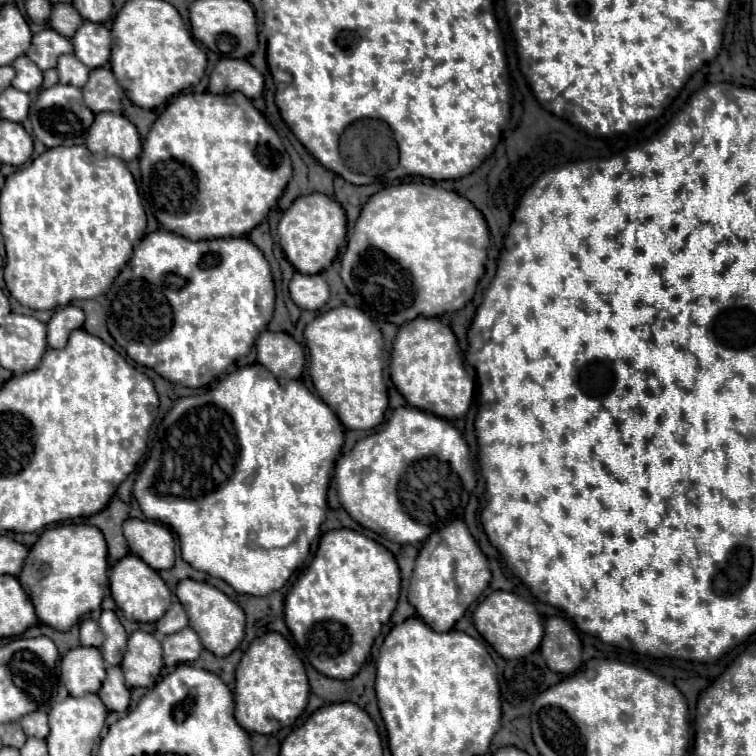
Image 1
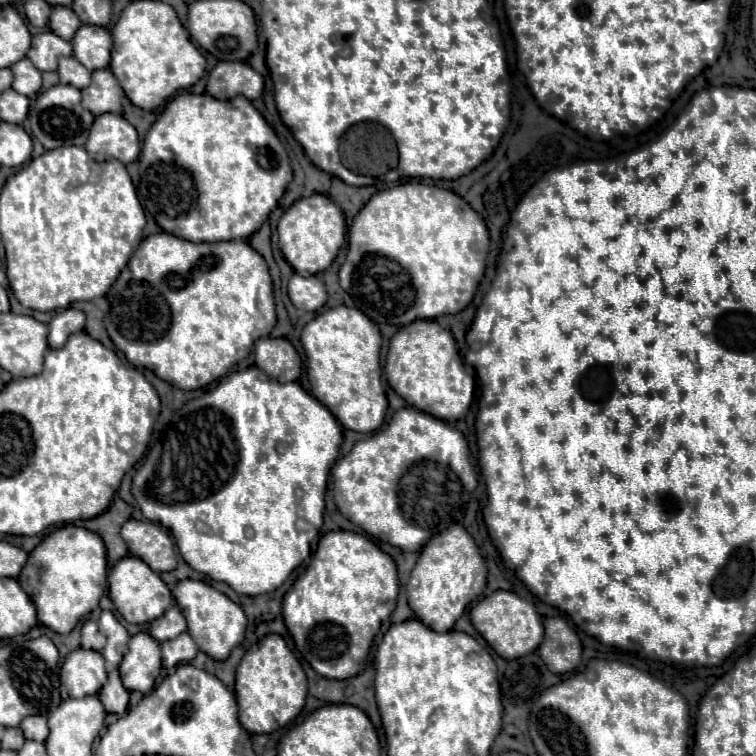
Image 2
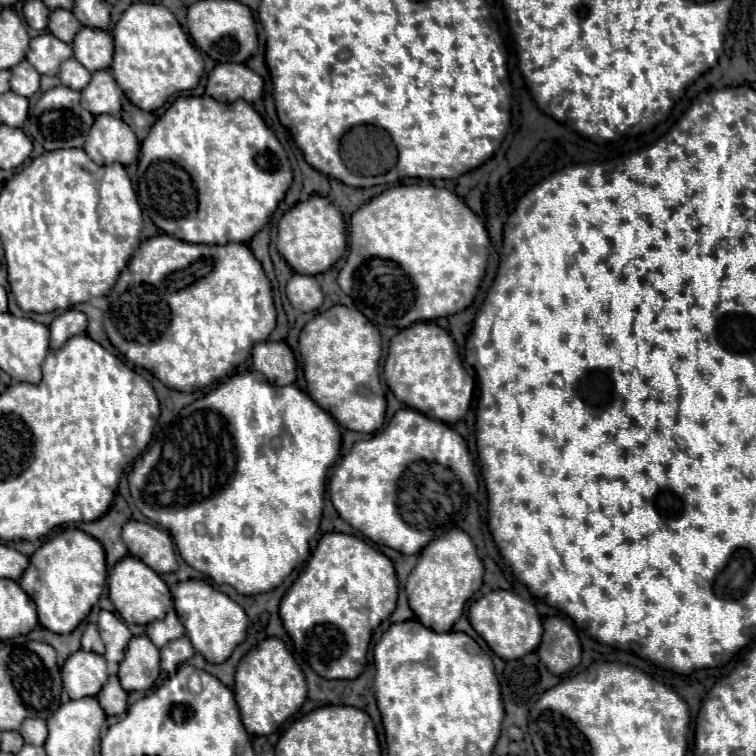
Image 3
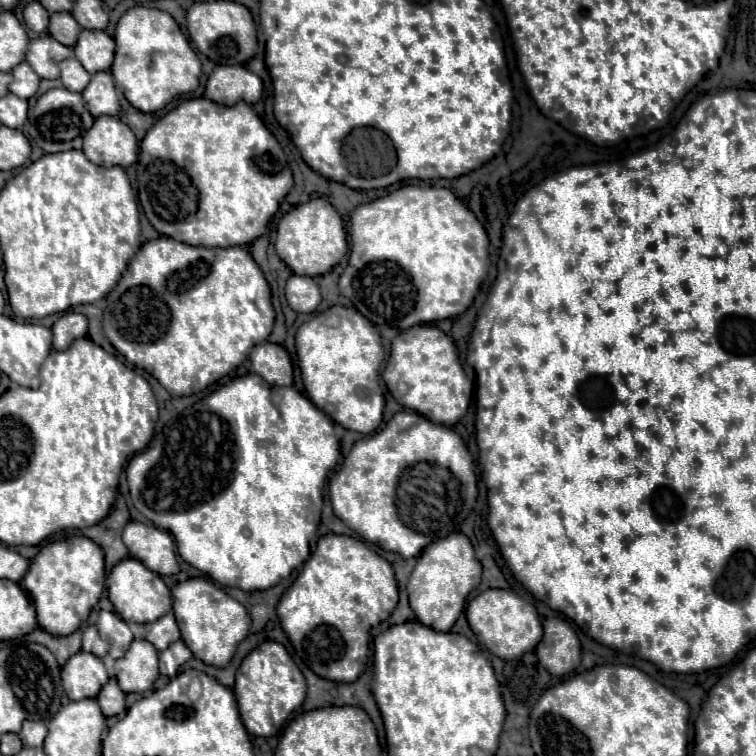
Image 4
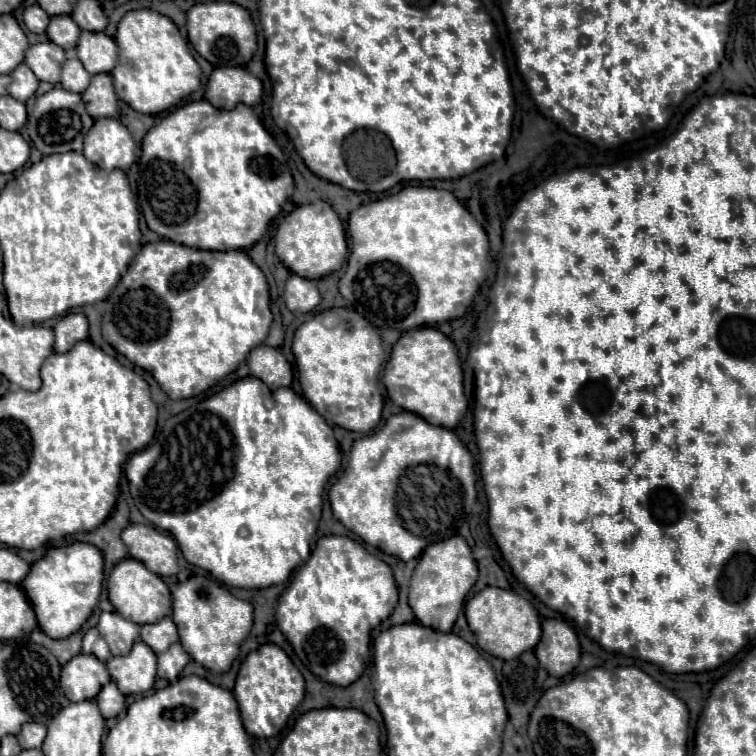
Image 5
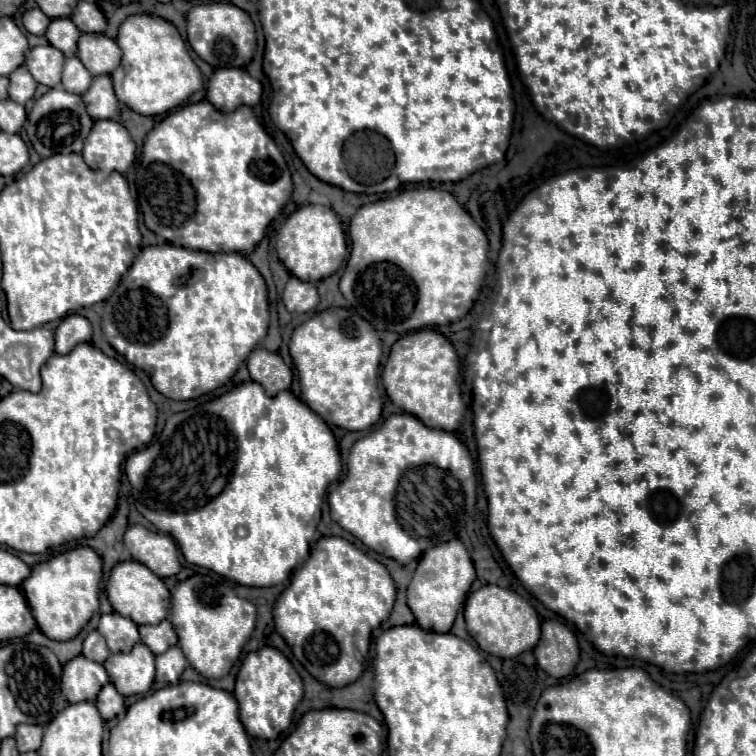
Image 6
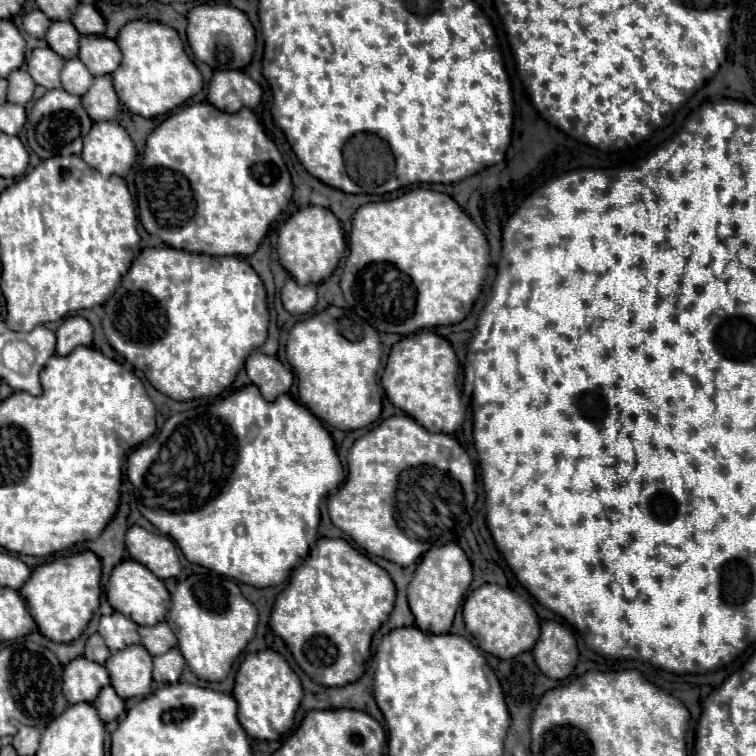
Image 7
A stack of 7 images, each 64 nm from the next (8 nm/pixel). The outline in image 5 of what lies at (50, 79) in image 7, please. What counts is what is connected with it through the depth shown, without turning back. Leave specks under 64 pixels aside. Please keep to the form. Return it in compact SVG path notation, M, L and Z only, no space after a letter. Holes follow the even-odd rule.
M40 42L26 50L24 62L28 64L28 68L32 68L34 76L40 82L58 84L64 60L66 60L66 52L60 46L56 46L54 42Z

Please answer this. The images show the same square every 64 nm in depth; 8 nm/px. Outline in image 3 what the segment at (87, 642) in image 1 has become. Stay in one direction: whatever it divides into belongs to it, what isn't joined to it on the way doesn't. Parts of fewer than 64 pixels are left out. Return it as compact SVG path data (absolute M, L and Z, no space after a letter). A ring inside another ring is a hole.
M88 624L84 634L82 634L82 650L88 650L88 652L96 652L96 654L104 654L104 642L98 634L98 628L96 624Z

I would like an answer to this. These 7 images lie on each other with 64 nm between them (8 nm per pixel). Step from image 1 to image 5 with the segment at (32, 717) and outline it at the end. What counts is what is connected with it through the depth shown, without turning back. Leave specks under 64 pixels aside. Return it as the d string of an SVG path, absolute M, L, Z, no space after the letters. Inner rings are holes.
M28 722L24 724L24 728L20 730L20 734L16 736L22 750L28 750L28 748L40 748L42 742L44 742L44 736L46 736L46 728L38 722Z

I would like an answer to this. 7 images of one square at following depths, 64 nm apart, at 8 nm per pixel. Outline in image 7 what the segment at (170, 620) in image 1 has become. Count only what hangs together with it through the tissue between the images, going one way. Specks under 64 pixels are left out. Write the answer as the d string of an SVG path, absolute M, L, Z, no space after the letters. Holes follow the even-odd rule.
M160 622L156 626L140 626L138 632L142 638L142 646L148 648L148 652L152 656L164 654L164 652L168 652L168 648L176 646L176 636L168 628L166 622Z

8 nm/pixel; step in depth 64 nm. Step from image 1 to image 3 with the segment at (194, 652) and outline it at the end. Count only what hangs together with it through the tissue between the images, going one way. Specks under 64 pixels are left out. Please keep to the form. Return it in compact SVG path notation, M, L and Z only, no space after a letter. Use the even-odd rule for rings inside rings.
M186 636L166 644L160 650L160 668L168 674L174 674L180 664L184 664L188 658L194 656L194 648Z

